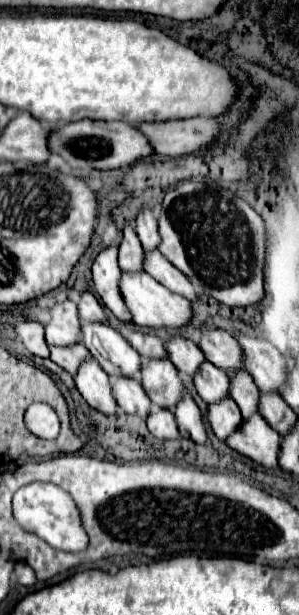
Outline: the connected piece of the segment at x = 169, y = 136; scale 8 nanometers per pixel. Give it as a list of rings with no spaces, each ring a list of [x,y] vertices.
[[[195,116],[187,120],[143,122],[135,124],[135,128],[139,128],[147,136],[155,154],[173,158],[209,146],[217,136],[217,122],[205,116]]]

